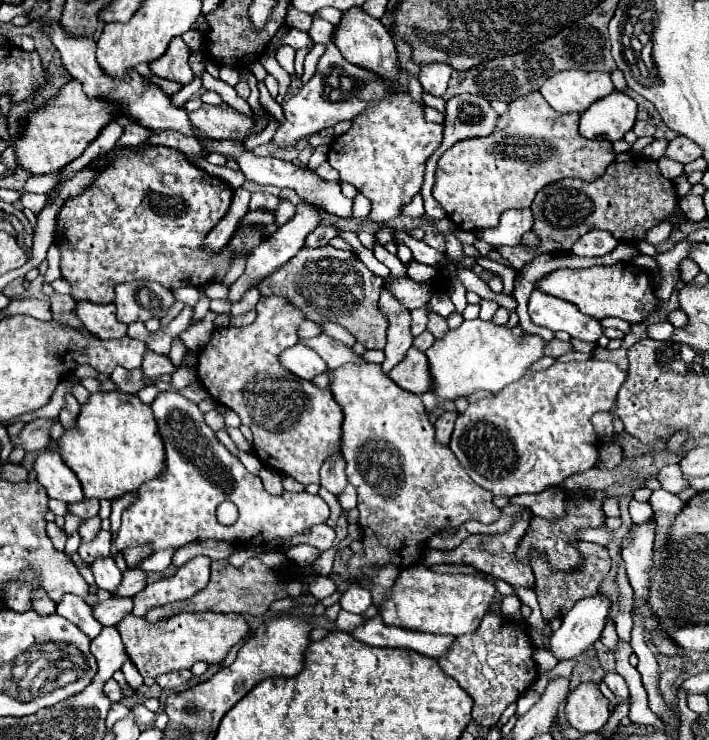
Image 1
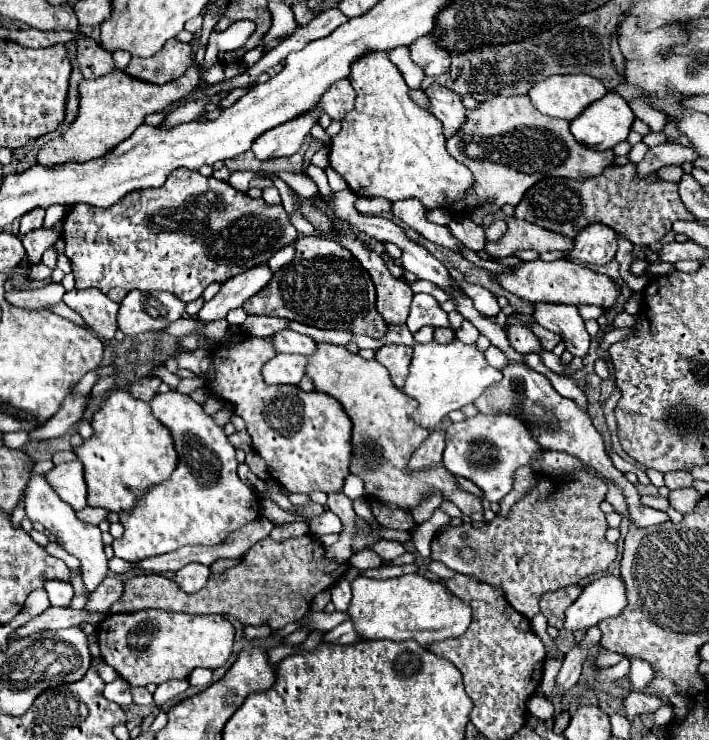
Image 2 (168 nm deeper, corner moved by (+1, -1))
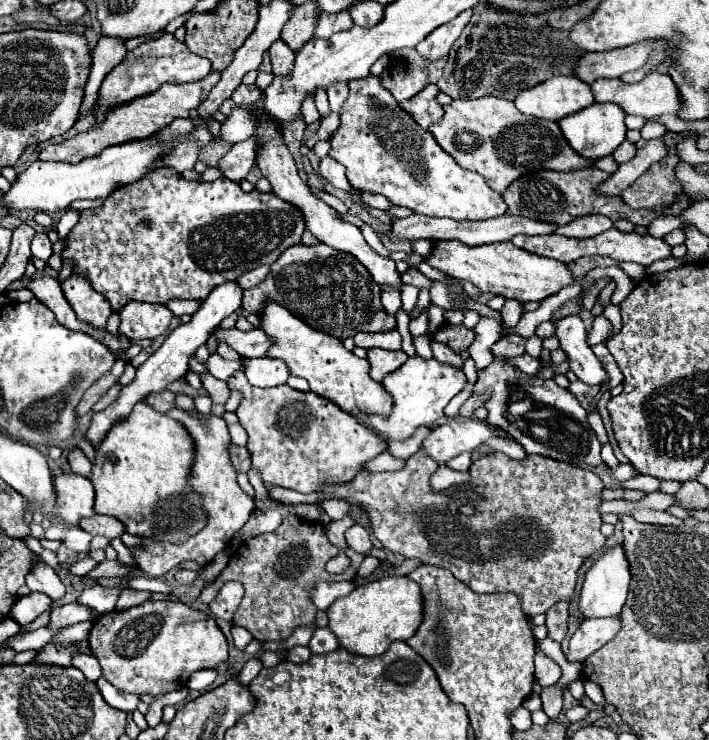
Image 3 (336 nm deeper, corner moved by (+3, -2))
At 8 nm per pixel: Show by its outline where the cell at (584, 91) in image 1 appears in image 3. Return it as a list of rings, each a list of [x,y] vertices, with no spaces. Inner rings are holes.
[[[554,76],[534,88],[522,90],[514,104],[522,114],[558,122],[560,118],[594,104],[594,94],[590,86],[576,76]]]

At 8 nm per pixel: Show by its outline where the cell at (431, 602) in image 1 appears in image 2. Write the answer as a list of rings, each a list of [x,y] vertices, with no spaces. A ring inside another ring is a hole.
[[[418,573],[400,575],[382,581],[370,579],[366,575],[358,575],[352,581],[352,593],[354,595],[346,613],[350,615],[356,633],[364,641],[414,639],[422,647],[426,647],[432,641],[460,637],[472,621],[472,613],[466,603],[456,599],[442,583],[426,579]]]

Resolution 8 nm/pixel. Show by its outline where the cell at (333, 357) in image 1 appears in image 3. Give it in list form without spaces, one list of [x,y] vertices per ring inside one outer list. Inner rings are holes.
[[[232,328],[232,330],[214,330],[214,332],[216,332],[220,342],[222,340],[230,342],[230,346],[234,346],[234,350],[240,356],[246,356],[246,358],[266,356],[270,346],[272,346],[270,336],[260,328],[254,328],[250,332],[240,332],[236,328]]]

